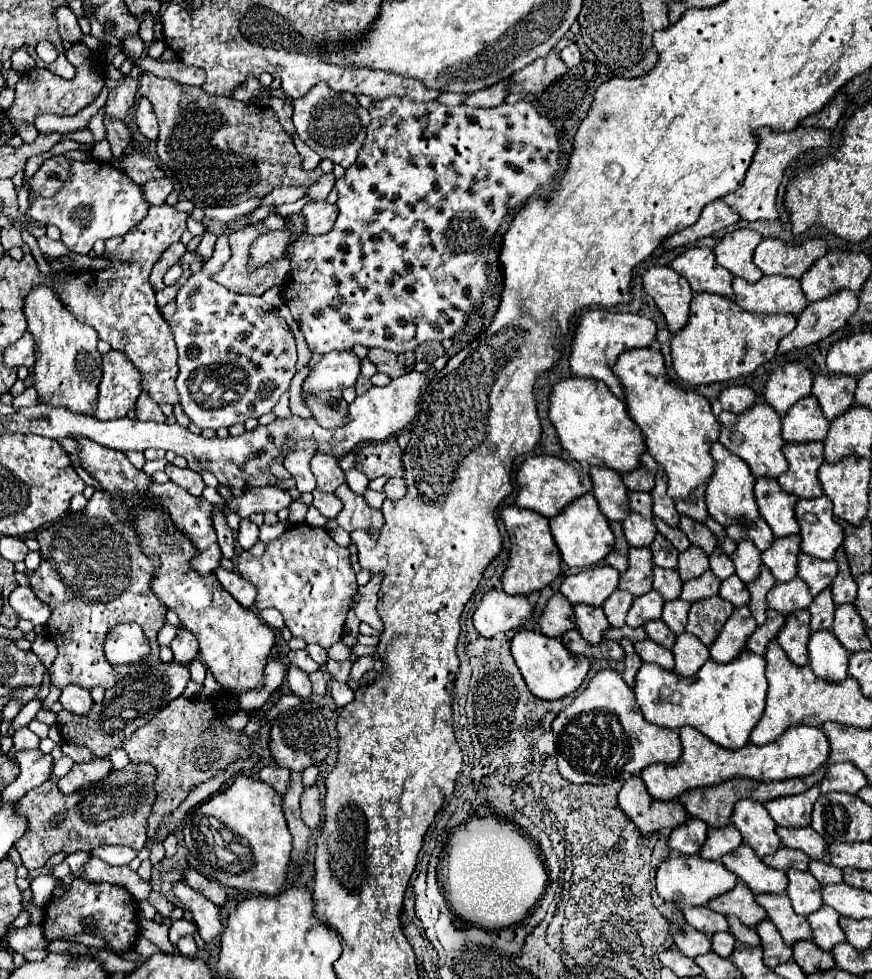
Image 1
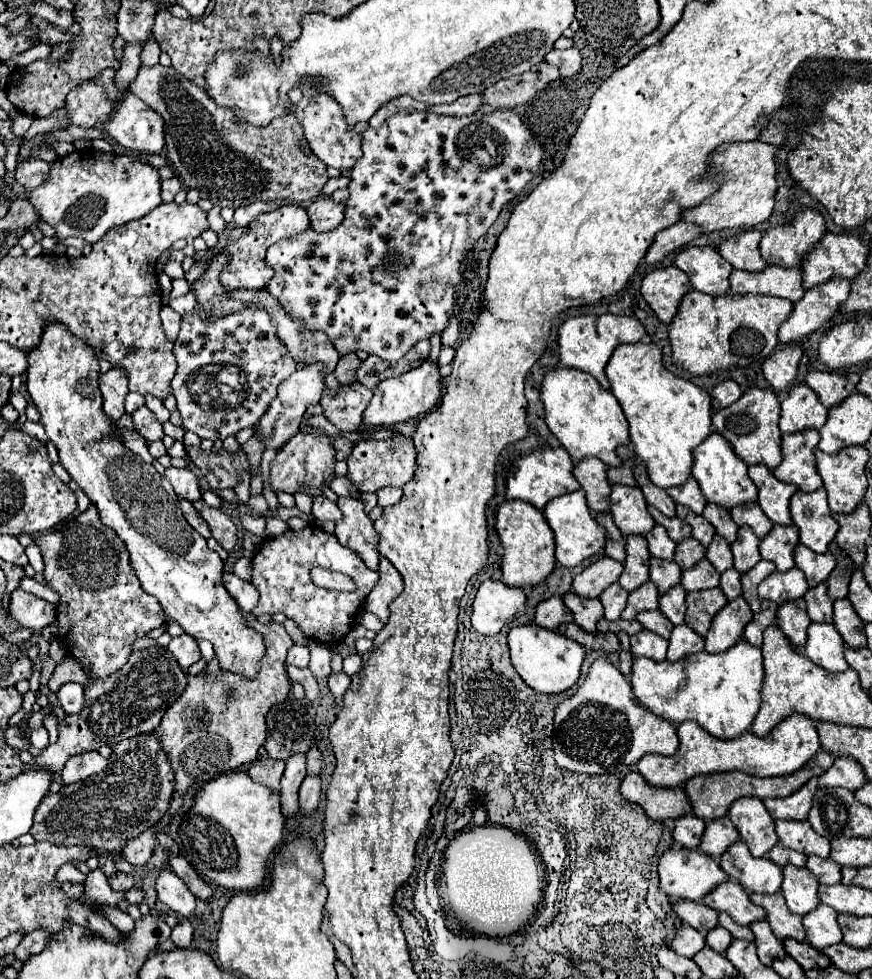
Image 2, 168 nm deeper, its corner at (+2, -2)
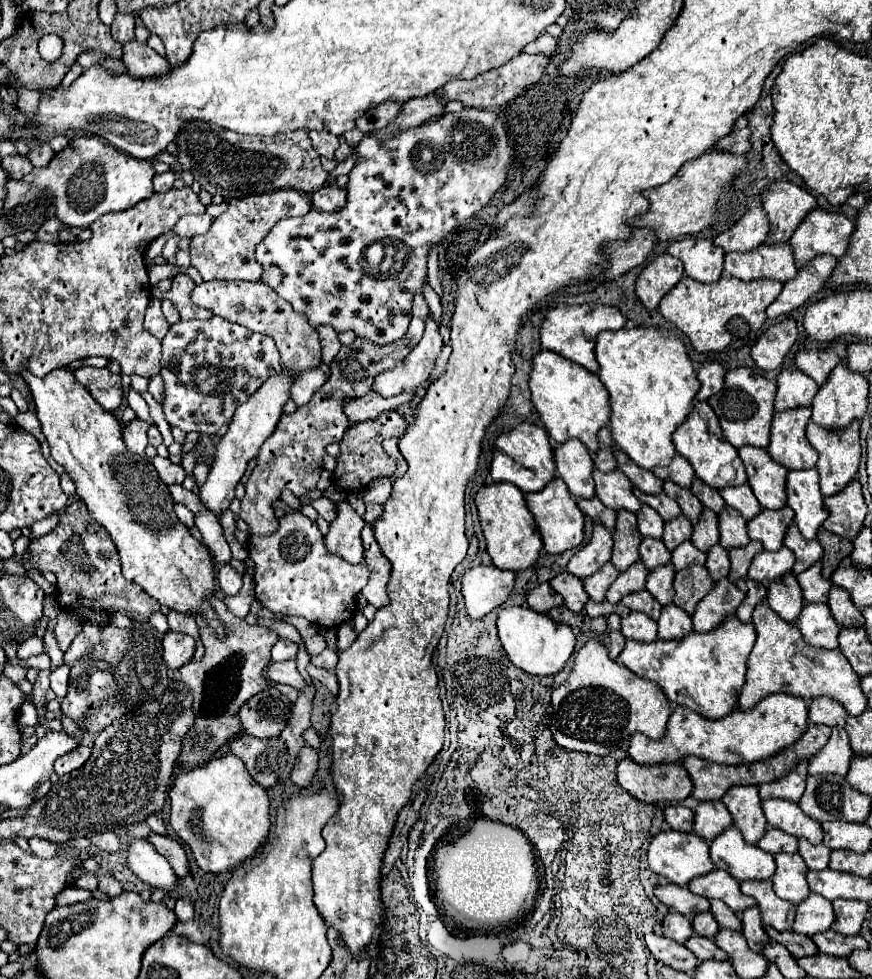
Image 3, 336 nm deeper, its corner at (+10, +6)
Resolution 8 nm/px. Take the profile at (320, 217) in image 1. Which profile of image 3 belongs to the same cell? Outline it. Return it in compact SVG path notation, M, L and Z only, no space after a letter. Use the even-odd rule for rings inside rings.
M324 185L312 195L312 207L318 211L338 211L346 205L346 189Z

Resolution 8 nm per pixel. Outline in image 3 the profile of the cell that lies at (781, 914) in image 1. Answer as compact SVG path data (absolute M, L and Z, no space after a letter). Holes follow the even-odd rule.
M770 879L768 881L742 881L740 889L742 889L742 893L746 893L758 901L764 925L770 925L776 931L792 929L796 907L792 903L780 899L774 893Z

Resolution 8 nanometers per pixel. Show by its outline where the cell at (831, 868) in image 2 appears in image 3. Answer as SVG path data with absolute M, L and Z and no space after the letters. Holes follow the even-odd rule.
M798 839L798 845L800 845L800 855L802 859L806 861L808 869L826 869L828 867L828 859L830 859L830 849L820 843L820 845L812 845L808 839Z

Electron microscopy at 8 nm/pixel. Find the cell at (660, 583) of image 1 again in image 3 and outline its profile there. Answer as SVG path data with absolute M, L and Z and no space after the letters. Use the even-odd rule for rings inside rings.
M642 539L640 543L640 559L648 569L654 569L658 565L670 563L670 551L662 543L662 539Z

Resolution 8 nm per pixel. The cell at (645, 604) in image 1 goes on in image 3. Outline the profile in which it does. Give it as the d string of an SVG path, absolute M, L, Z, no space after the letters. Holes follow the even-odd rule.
M642 561L632 563L632 565L628 567L628 571L622 571L622 573L616 577L616 581L608 587L606 599L608 599L610 603L618 603L624 595L642 591L642 589L644 589L644 583L646 583L646 575L648 575L648 569L644 567Z

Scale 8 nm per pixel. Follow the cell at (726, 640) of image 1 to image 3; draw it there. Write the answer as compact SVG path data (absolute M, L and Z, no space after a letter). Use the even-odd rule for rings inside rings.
M720 579L696 605L696 611L692 613L694 631L712 631L722 623L722 619L726 619L726 615L734 613L742 601L744 593L734 583L730 583L730 579Z

